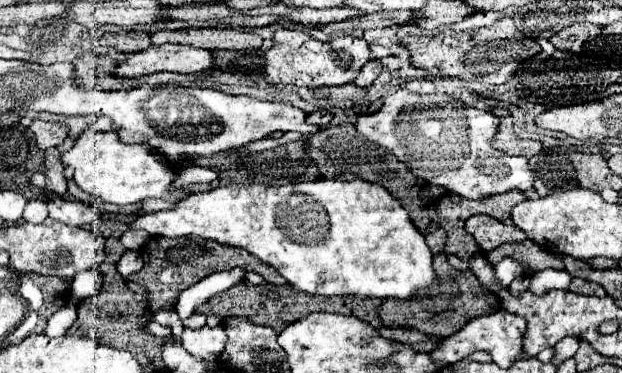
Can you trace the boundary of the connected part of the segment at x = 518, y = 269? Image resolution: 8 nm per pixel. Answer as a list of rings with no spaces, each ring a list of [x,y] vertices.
[[[509,255],[503,257],[499,263],[495,263],[495,277],[503,287],[509,287],[509,283],[519,277],[519,275],[529,275],[531,271],[527,271],[527,267],[523,267],[523,263],[519,263],[517,259],[511,259]]]

